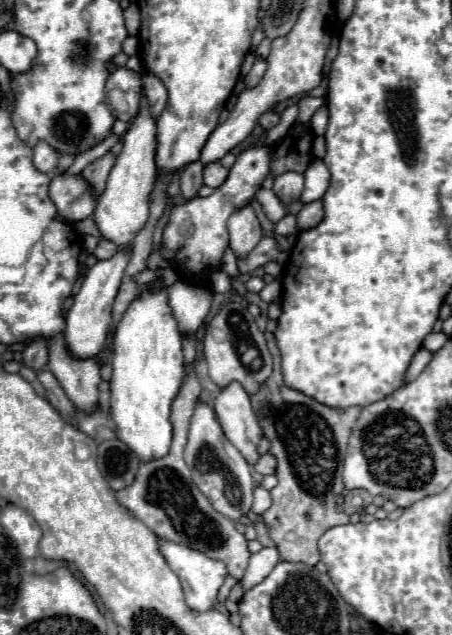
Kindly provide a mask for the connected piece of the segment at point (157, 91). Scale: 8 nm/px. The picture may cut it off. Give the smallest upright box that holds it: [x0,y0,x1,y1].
[143,72,167,116]

